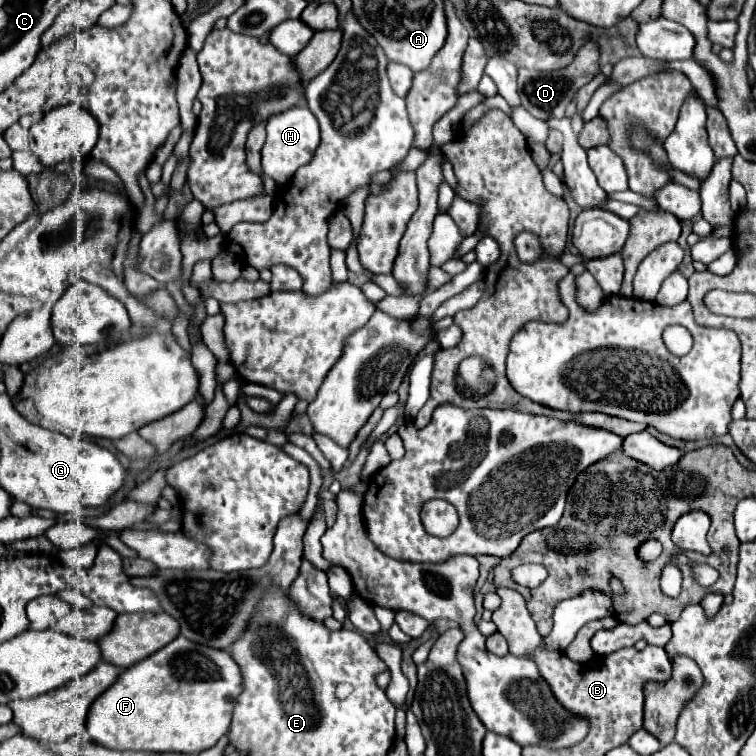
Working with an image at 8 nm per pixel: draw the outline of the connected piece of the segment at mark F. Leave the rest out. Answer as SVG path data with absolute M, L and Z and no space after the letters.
M178 636L174 642L126 668L116 684L108 688L90 708L86 730L92 740L112 750L146 750L146 752L184 752L200 754L212 748L228 730L236 698L242 690L240 666L224 650L200 646Z

